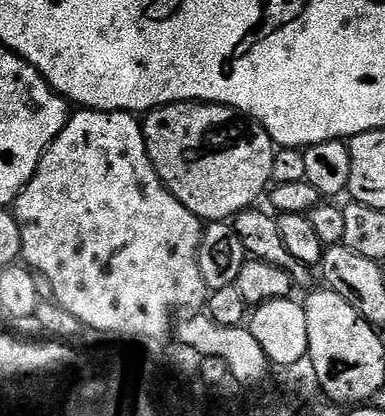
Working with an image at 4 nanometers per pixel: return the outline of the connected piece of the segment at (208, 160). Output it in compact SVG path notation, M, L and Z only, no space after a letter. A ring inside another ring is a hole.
M185 102L162 104L143 117L144 145L158 178L202 222L228 222L253 207L260 195L273 183L274 158L278 145L262 125L225 104Z

